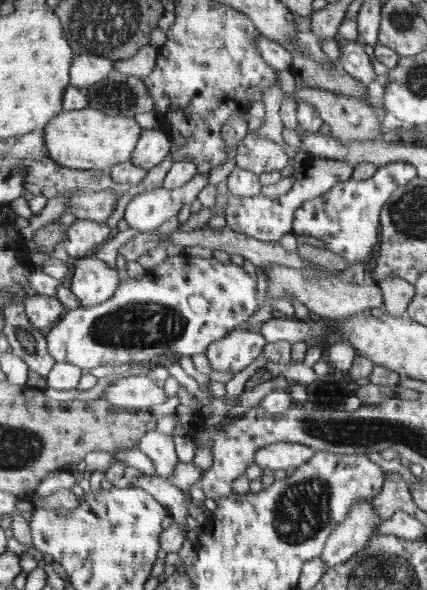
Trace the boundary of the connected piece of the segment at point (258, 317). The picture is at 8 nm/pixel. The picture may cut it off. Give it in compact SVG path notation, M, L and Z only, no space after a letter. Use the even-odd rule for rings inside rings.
M270 263L270 267L266 269L268 272L268 297L263 305L258 308L258 312L248 320L249 324L264 323L268 319L272 319L276 310L274 310L274 300L298 300L299 303L308 308L312 318L323 317L332 322L337 322L340 319L362 313L364 310L380 307L385 308L384 292L378 282L367 281L363 285L358 285L353 281L347 282L338 279L336 276L328 276L328 278L310 277L301 272L300 269L295 269L289 266L284 266L278 263Z

